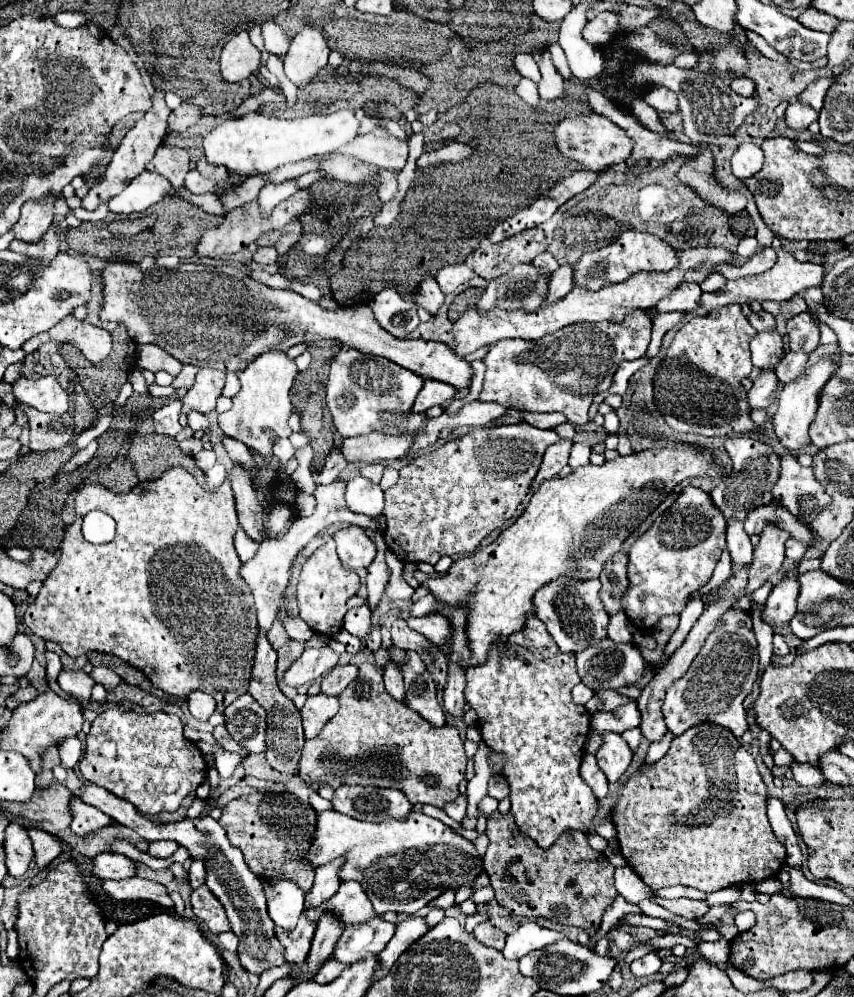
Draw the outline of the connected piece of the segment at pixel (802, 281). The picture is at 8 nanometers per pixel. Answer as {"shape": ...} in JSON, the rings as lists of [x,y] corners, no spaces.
{"shape":[[[774,235],[772,242],[774,251],[778,253],[778,261],[774,263],[772,269],[760,273],[760,275],[752,275],[752,277],[744,277],[744,279],[738,279],[738,281],[728,281],[724,291],[716,291],[716,293],[704,293],[702,299],[700,299],[700,307],[702,311],[714,311],[722,305],[730,305],[730,303],[750,303],[750,301],[784,301],[784,299],[790,299],[798,293],[802,293],[804,289],[810,289],[810,287],[820,287],[822,285],[822,279],[826,275],[826,269],[822,265],[814,265],[814,263],[800,263],[796,261],[788,251],[784,251],[781,246],[780,236]]]}

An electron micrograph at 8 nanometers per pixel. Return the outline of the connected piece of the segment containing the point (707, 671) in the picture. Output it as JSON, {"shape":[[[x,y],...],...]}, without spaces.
{"shape":[[[730,609],[722,621],[716,625],[716,629],[706,637],[704,647],[700,649],[698,657],[692,661],[690,671],[686,671],[686,675],[682,679],[678,679],[666,693],[664,705],[662,705],[662,713],[666,719],[668,729],[674,735],[682,735],[686,729],[696,727],[698,723],[718,723],[726,729],[730,729],[738,739],[742,737],[742,733],[748,729],[746,723],[746,709],[742,707],[744,699],[752,693],[752,685],[758,677],[758,643],[752,631],[752,617],[748,611],[744,609]]]}

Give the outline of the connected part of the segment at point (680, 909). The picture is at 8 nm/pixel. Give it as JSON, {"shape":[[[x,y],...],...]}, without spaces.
{"shape":[[[651,897],[651,901],[657,903],[658,905],[668,909],[670,913],[674,915],[680,915],[684,919],[698,919],[702,915],[708,913],[708,905],[701,900],[694,899],[672,899],[667,900],[659,897]]]}

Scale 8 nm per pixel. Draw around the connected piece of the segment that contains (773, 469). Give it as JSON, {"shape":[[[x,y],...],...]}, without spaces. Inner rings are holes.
{"shape":[[[736,437],[736,439],[726,439],[724,445],[732,457],[732,475],[722,479],[710,493],[714,505],[720,507],[720,511],[724,513],[726,521],[730,523],[732,519],[740,519],[744,521],[746,515],[760,505],[770,503],[774,497],[770,493],[772,485],[778,479],[778,455],[772,451],[770,445],[752,439],[752,437]]]}

